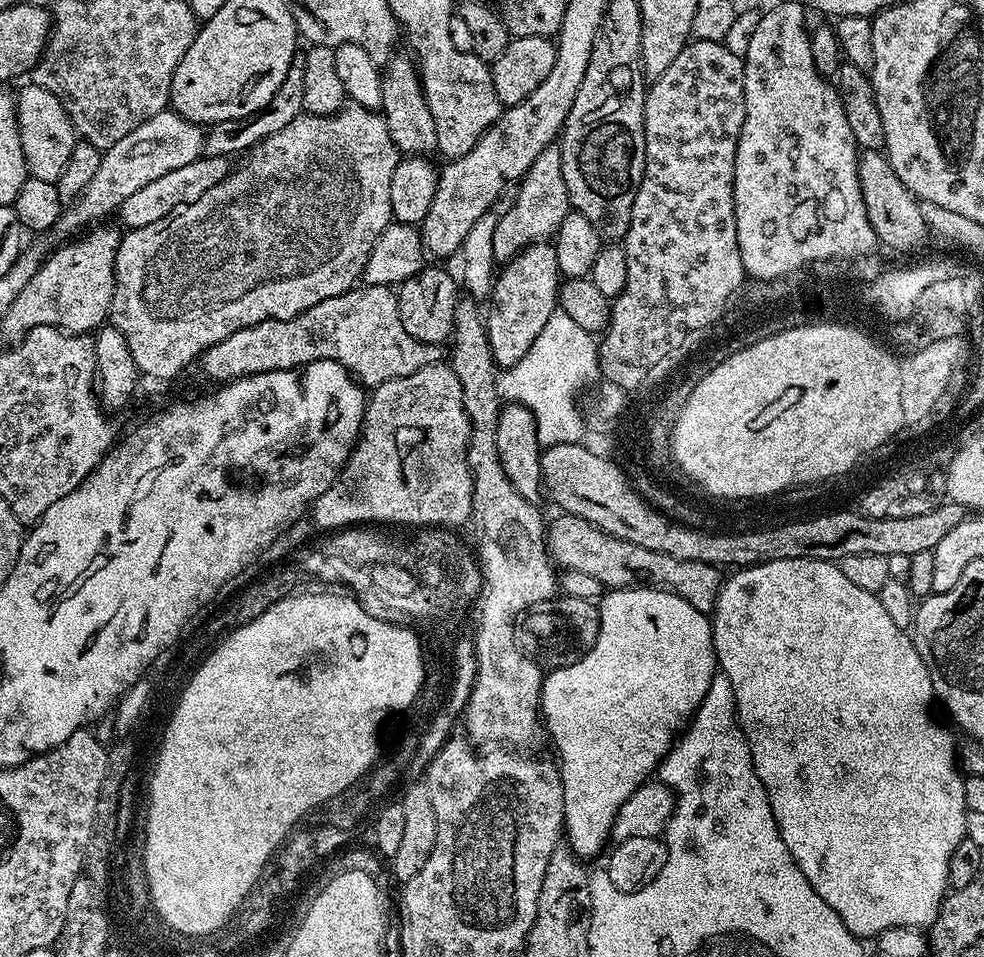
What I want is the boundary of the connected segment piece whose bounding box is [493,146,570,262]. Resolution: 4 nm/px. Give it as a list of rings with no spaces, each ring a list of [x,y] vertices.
[[[548,147],[534,158],[534,166],[526,170],[517,190],[517,202],[505,216],[499,217],[493,234],[493,258],[496,262],[513,260],[531,244],[547,241],[560,227],[570,211],[566,178],[562,176],[562,158],[560,149]]]

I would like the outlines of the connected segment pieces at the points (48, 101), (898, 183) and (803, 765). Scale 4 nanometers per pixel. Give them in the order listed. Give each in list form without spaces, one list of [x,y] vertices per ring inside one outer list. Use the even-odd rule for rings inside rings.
[[[31,82],[25,84],[21,92],[15,93],[16,121],[20,124],[24,161],[31,179],[55,184],[62,178],[62,170],[66,170],[66,164],[74,154],[78,133],[70,122],[68,111],[62,102],[58,102],[58,98],[54,98],[54,94],[50,94],[50,90]]]
[[[883,151],[859,153],[860,189],[862,202],[866,206],[866,214],[870,226],[874,230],[877,241],[888,248],[901,248],[904,252],[912,252],[930,240],[927,225],[924,224],[920,205],[915,196],[908,191],[907,184],[894,174],[887,155]]]
[[[782,558],[778,562],[766,562],[765,564],[756,564],[752,568],[741,568],[733,571],[731,574],[733,576],[729,580],[727,577],[720,585],[720,593],[716,596],[716,606],[710,616],[712,641],[716,651],[716,663],[722,675],[730,678],[730,686],[734,690],[734,698],[736,699],[736,718],[740,721],[740,727],[744,730],[745,738],[748,739],[748,749],[752,755],[752,768],[758,774],[762,786],[768,791],[768,801],[776,819],[776,828],[782,834],[782,842],[786,842],[786,850],[790,850],[798,870],[802,870],[806,882],[810,882],[810,886],[816,891],[818,898],[822,898],[822,902],[826,902],[826,906],[830,906],[830,910],[834,910],[838,914],[838,918],[842,918],[846,930],[853,932],[857,938],[865,938],[864,936],[875,938],[880,935],[882,930],[890,930],[894,926],[910,926],[911,928],[930,926],[938,918],[940,905],[949,891],[948,875],[950,874],[952,852],[958,846],[958,842],[962,842],[966,838],[964,834],[966,830],[964,776],[958,767],[957,745],[955,743],[952,745],[951,734],[932,717],[932,712],[928,709],[931,704],[934,704],[932,683],[928,677],[926,666],[918,654],[918,650],[912,645],[911,635],[905,629],[894,626],[893,620],[890,619],[890,614],[886,614],[886,610],[883,608],[877,593],[867,592],[866,590],[861,590],[859,586],[854,586],[854,582],[848,581],[846,574],[842,574],[839,563],[831,560]]]

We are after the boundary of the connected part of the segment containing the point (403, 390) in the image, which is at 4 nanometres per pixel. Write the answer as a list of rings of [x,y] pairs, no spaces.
[[[447,363],[422,366],[414,374],[375,385],[364,405],[360,439],[336,481],[312,505],[310,517],[318,527],[328,530],[378,524],[405,524],[408,530],[456,530],[459,524],[467,525],[472,517],[472,474],[467,464],[470,438],[462,385]]]

